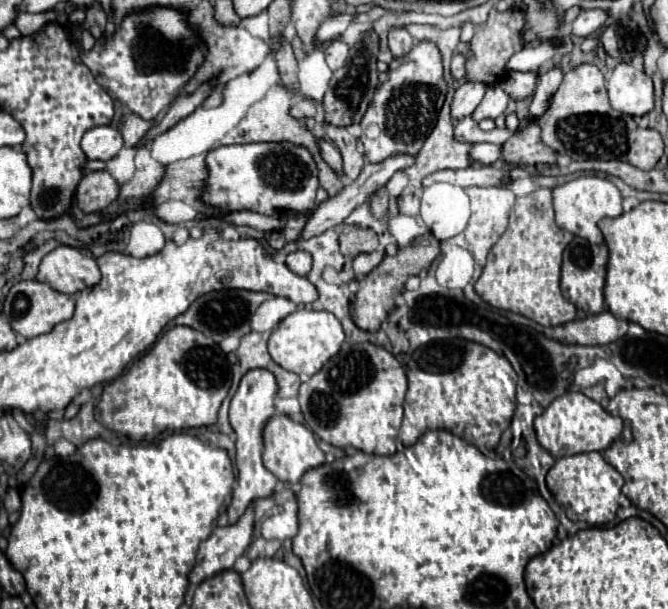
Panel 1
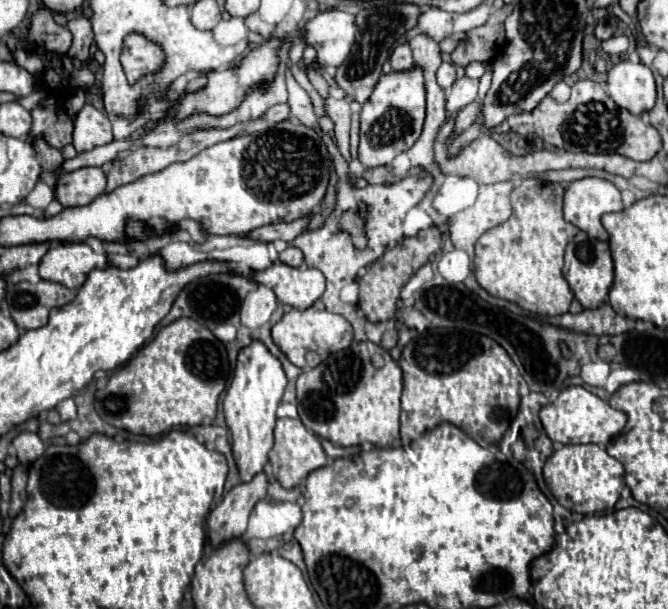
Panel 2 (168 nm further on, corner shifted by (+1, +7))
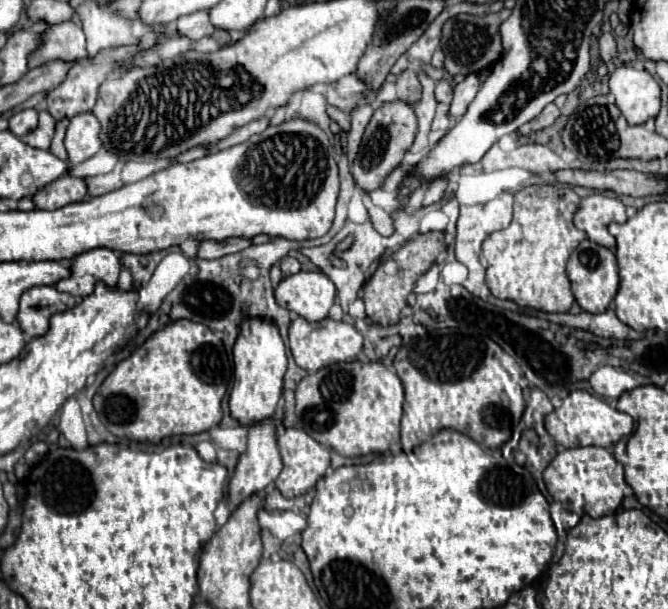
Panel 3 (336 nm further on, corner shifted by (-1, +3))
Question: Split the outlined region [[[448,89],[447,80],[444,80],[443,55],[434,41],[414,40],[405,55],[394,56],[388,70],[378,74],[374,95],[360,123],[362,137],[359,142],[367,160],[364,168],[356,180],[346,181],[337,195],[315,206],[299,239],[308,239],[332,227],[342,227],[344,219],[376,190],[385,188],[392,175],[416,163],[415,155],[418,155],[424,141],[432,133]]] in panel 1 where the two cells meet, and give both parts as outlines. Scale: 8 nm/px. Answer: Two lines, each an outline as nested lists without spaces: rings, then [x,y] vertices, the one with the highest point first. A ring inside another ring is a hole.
[[[414,40],[414,44],[405,55],[394,56],[388,65],[388,70],[378,74],[374,95],[360,123],[362,137],[359,138],[359,142],[367,162],[380,163],[397,154],[418,155],[438,121],[448,89],[447,80],[444,80],[443,55],[434,41]]]
[[[397,154],[393,157],[388,157],[388,159],[380,163],[366,162],[356,180],[352,182],[346,181],[337,195],[329,197],[329,199],[324,200],[323,203],[315,206],[311,217],[309,217],[310,219],[299,235],[299,239],[308,239],[312,236],[319,235],[319,233],[324,233],[324,231],[327,231],[327,229],[331,229],[332,227],[342,227],[344,224],[344,219],[346,219],[359,205],[365,203],[368,197],[374,194],[376,190],[385,188],[386,183],[390,181],[392,175],[395,175],[397,171],[402,171],[407,169],[407,167],[412,167],[414,163],[416,163],[416,156],[404,154]]]

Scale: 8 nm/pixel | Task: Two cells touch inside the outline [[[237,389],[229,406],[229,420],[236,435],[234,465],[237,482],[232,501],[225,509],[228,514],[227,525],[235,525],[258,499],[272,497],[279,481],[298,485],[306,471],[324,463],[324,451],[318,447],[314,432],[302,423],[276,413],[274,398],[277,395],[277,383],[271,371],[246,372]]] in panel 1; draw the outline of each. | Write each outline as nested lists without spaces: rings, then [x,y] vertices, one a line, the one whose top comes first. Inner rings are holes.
[[[250,370],[242,376],[237,389],[229,406],[229,420],[236,435],[234,465],[237,482],[233,488],[232,501],[225,509],[228,514],[227,525],[235,525],[248,507],[258,499],[272,497],[279,482],[276,475],[264,467],[262,459],[264,425],[276,413],[274,398],[277,395],[277,383],[274,374],[267,370]]]
[[[275,413],[268,419],[263,430],[263,445],[262,454],[263,465],[276,475],[279,481],[290,482],[291,484],[299,484],[302,475],[324,463],[324,451],[318,447],[314,439],[314,432],[309,427],[304,427],[302,423],[292,421],[286,415],[278,415]]]

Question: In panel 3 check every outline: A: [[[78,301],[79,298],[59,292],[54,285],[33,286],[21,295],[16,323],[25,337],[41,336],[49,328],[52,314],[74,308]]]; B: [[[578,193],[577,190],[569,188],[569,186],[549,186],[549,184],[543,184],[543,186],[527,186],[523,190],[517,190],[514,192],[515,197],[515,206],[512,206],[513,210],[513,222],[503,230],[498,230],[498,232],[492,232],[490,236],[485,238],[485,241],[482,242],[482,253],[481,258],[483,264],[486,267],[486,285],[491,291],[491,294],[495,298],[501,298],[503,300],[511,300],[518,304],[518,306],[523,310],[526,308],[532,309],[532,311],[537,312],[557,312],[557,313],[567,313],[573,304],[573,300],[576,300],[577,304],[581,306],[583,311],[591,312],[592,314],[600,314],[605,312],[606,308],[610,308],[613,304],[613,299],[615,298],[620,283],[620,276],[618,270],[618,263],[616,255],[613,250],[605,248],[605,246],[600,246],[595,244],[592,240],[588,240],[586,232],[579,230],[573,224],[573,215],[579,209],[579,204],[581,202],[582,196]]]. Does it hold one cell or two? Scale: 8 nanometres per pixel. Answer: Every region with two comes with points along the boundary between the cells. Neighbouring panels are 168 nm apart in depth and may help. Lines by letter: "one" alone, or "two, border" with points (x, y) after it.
A: one
B: two, border (587, 239), (583, 239), (574, 248), (565, 264), (565, 273), (575, 299)

